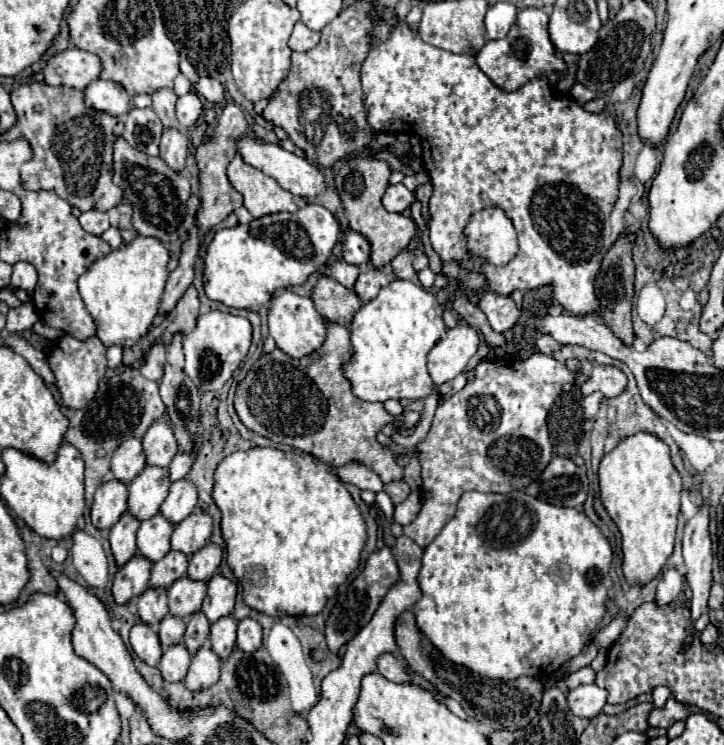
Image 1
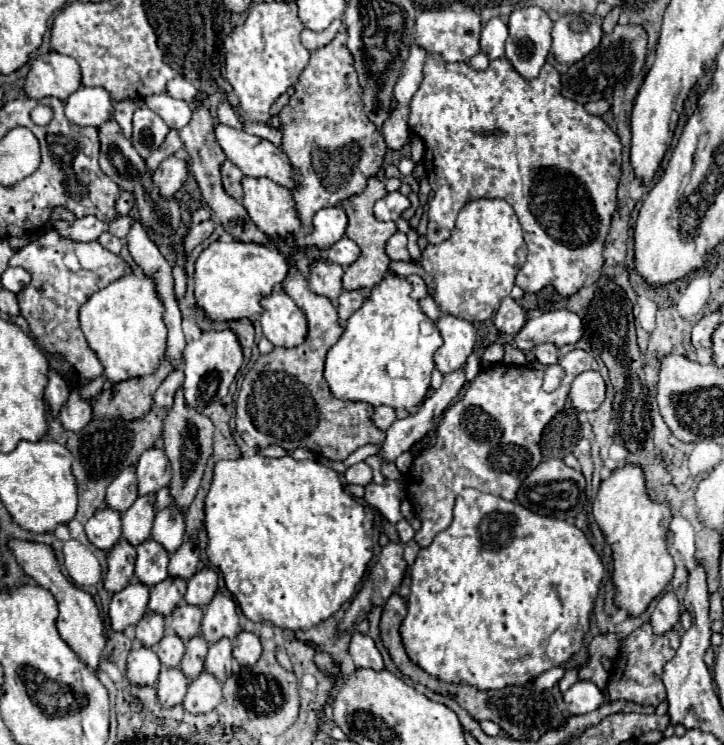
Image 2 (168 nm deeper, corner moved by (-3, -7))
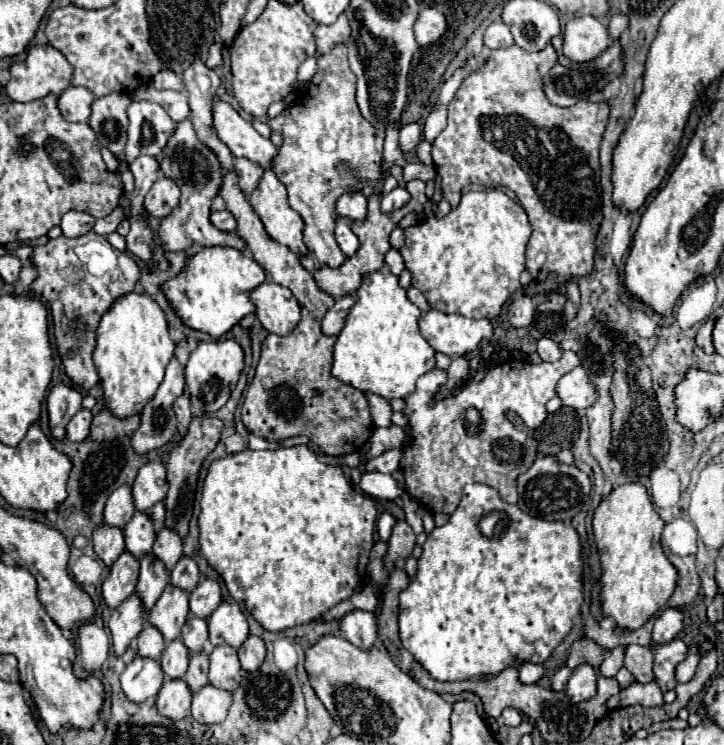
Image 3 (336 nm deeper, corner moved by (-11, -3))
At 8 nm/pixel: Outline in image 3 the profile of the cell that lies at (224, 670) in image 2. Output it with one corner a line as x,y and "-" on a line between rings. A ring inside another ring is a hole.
222,644
212,650
208,682
228,692
234,692
240,686
240,662
232,646

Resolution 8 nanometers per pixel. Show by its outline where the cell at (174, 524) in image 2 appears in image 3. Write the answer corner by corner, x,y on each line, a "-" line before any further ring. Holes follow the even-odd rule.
162,528
156,536
152,554
156,560
160,560
164,564
164,568
168,572
172,572
172,568
176,566
176,562
182,558
182,540
180,536
176,536
176,532

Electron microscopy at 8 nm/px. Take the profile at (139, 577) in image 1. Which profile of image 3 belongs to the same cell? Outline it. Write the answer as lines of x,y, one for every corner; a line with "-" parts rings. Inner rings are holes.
132,594
128,600
124,600
110,616
108,628
112,632
112,648
116,656
122,656
130,642
140,634
144,628
144,608
140,604
140,598

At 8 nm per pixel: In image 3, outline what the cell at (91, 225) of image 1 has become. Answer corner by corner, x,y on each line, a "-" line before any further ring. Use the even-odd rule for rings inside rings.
72,210
72,212
66,212
66,214
62,216
60,228
62,228
62,234
64,234
64,236
76,238
76,236
82,236
82,234
90,232
94,222
96,222
96,218
88,216
86,212
76,212
76,210

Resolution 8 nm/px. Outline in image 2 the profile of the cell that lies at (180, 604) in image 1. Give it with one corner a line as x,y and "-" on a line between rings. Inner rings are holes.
182,602
170,614
170,628
182,640
190,640
192,636
200,634
200,620
202,620
202,616
204,616
204,610
200,606
192,606
192,604

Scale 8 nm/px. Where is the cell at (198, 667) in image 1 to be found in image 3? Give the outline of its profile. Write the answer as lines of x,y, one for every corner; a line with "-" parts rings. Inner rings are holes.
210,684
204,686
200,692
194,694
192,698
192,718
202,722
202,724
222,724
228,708
232,702
232,694
224,692
220,688
212,688

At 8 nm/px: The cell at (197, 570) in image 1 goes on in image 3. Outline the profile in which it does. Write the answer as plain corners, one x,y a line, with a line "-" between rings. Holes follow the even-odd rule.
202,578
198,586
190,592
190,612
196,618
208,620
208,616
220,606
222,594
220,594
220,584
216,580

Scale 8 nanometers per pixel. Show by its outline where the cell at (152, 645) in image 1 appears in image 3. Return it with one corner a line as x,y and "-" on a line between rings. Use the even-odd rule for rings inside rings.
140,656
134,658
120,676
122,692
134,704
156,698
156,694
162,688
162,680
164,672
160,672
160,662
144,660

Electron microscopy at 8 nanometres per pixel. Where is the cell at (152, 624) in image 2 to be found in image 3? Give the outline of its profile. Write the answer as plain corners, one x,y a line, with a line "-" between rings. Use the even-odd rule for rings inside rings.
150,624
138,634
138,656
160,660
164,648
166,648
166,640

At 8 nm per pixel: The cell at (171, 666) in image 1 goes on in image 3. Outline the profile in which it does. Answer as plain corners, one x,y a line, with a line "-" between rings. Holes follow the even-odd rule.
164,680
164,686
156,698
158,714
170,720
182,720
188,714
188,704
192,700
190,688
182,680

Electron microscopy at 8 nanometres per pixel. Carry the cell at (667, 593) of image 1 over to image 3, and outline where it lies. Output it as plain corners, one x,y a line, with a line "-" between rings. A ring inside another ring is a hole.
668,608
664,610
654,624
654,632
652,632
652,640
654,644
666,644
670,640
676,638
676,634
682,630
682,620
684,614
676,608

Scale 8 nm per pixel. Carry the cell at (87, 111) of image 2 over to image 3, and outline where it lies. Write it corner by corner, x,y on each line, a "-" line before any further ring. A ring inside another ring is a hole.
70,86
58,96
58,110
68,122
86,122
90,116
90,104
94,96
88,88

